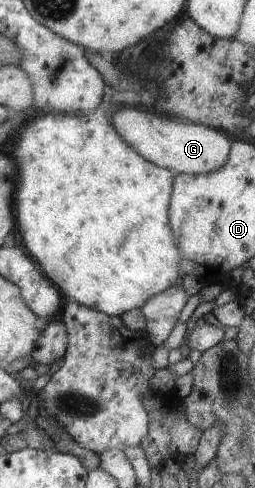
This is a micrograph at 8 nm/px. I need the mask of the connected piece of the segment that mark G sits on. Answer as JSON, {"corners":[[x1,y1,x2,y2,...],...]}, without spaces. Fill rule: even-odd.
{"corners":[[123,107,110,115,114,129,150,163,175,173,201,174,219,171,230,158,234,138,201,123,178,121,161,113,143,113,135,107]]}

